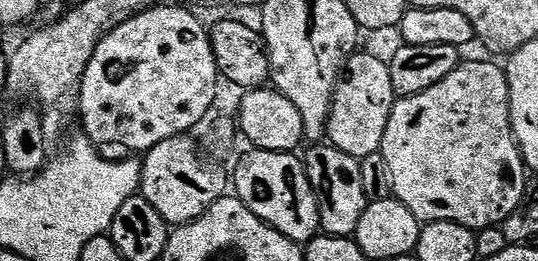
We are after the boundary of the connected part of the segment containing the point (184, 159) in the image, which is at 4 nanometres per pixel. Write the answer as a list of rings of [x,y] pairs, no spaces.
[[[190,133],[178,134],[169,140],[161,140],[152,150],[146,151],[142,159],[143,180],[141,196],[161,212],[168,227],[183,226],[197,220],[217,199],[224,197],[229,178],[209,163],[203,162],[205,154],[200,143],[191,139]]]

